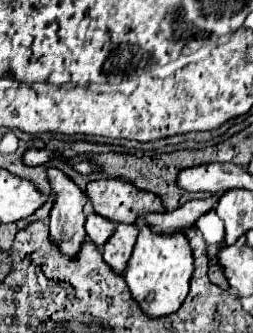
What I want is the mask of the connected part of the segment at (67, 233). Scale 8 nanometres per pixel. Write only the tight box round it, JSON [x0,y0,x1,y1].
[47,166,85,256]

